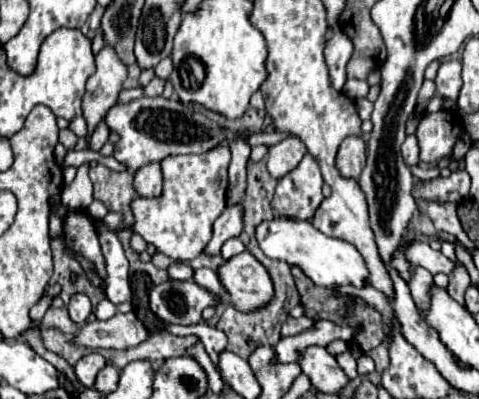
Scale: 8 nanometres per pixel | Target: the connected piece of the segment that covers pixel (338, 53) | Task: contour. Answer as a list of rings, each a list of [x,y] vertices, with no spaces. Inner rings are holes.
[[[335,32],[333,36],[329,36],[325,44],[325,64],[329,68],[329,80],[335,90],[341,90],[345,84],[345,64],[349,62],[351,52],[351,40],[343,32]]]

